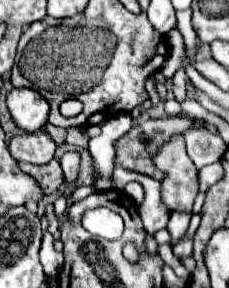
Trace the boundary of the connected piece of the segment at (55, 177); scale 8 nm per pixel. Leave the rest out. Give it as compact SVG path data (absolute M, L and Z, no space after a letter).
M49 161L47 165L27 165L27 163L19 163L21 171L31 175L39 187L43 189L45 195L51 195L53 191L57 191L63 185L63 171L59 169L59 161Z

